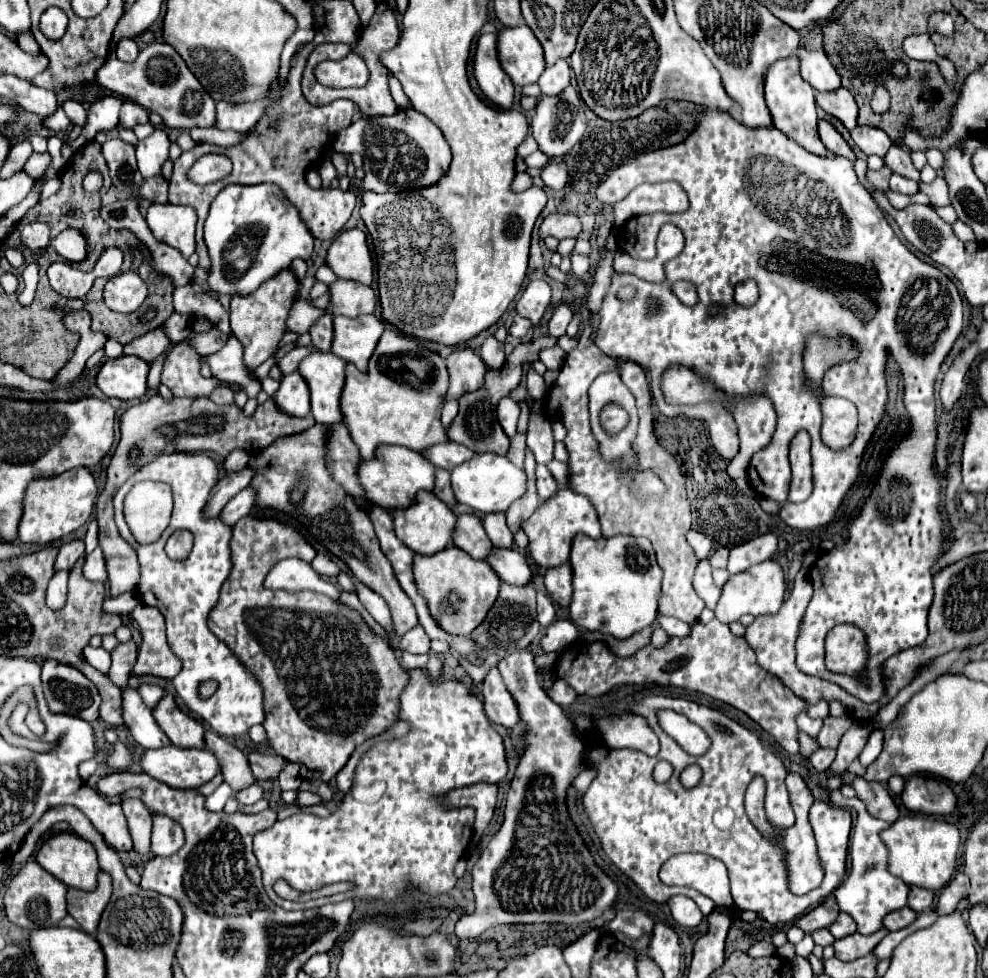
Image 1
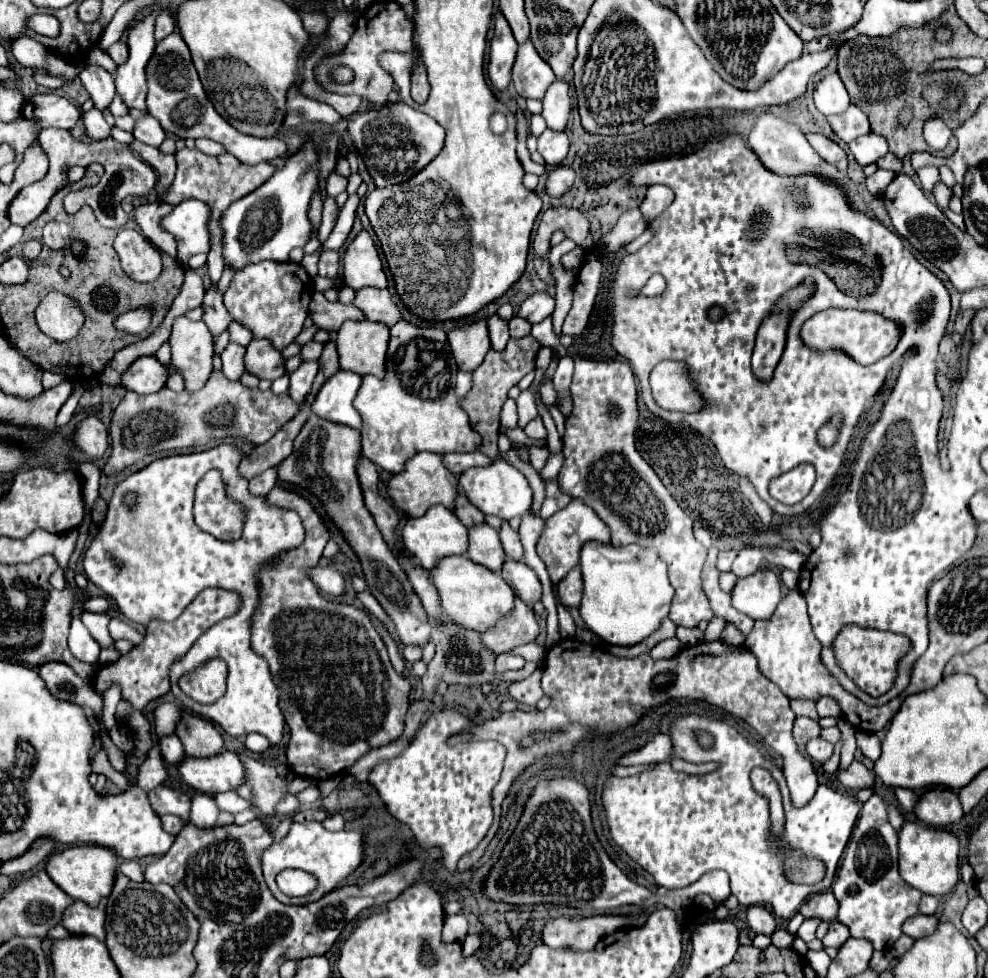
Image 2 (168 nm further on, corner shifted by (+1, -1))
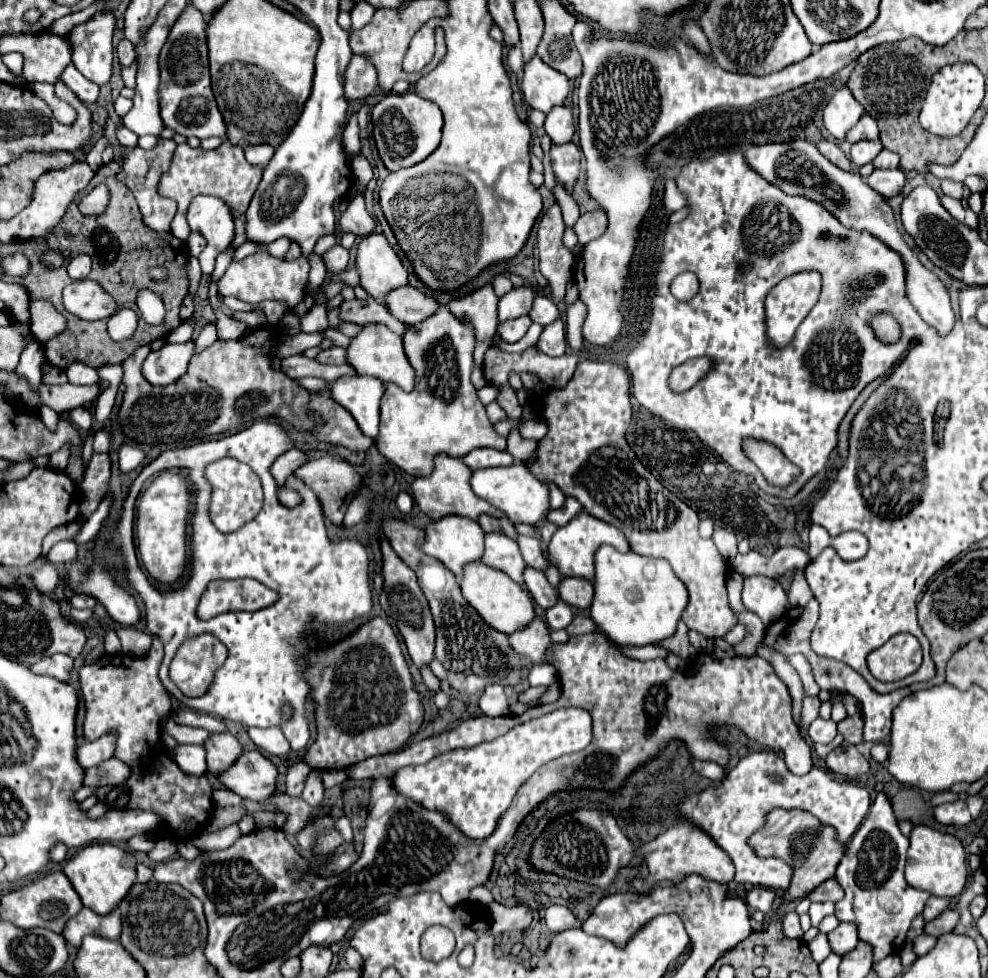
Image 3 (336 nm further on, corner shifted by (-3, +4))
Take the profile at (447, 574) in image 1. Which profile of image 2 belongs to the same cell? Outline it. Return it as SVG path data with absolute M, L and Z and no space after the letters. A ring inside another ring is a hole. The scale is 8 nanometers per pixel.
M446 556L444 560L440 558L430 570L430 578L438 590L444 614L450 616L456 626L484 632L486 628L494 626L498 616L504 616L514 606L514 592L502 580L502 576L468 560L466 556Z

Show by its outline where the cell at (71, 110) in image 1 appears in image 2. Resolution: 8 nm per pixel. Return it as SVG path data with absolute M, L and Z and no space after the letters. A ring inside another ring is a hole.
M92 108L90 112L84 112L82 122L84 122L84 130L90 140L102 140L102 138L110 136L110 126L104 120L102 112L98 112L96 108Z

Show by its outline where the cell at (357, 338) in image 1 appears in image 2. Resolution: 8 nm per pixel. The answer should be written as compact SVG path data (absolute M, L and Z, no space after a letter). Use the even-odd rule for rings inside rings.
M346 320L336 334L340 368L360 376L384 374L390 328L382 322Z

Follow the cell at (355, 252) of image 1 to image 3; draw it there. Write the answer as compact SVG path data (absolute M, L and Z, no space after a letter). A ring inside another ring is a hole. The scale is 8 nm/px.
M370 233L364 237L358 245L358 259L356 259L356 269L360 273L360 285L374 297L374 299L384 299L390 291L408 285L408 267L402 263L398 253L392 249L392 245L386 241L382 233Z

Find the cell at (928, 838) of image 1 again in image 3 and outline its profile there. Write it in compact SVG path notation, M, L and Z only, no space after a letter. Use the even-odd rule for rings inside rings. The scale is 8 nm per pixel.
M916 825L910 835L910 849L908 849L908 863L906 863L906 881L910 887L928 891L936 897L958 897L966 885L966 851L962 843L948 835L940 833L936 829L930 829L926 825Z

